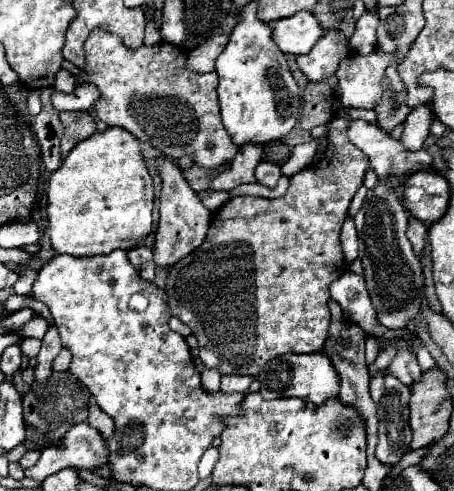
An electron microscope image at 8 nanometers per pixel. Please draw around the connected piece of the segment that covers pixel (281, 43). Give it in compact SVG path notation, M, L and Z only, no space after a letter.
M298 11L288 19L278 19L272 23L272 29L278 47L292 55L306 55L324 31L312 11Z

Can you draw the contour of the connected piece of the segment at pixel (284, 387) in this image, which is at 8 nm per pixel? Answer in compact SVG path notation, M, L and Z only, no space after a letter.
M286 353L276 359L272 359L264 371L256 375L260 381L260 395L264 399L276 399L276 397L300 397L304 401L310 401L314 405L322 405L328 399L336 399L340 391L340 377L334 371L334 365L328 355L324 353L308 353L308 355L296 355Z

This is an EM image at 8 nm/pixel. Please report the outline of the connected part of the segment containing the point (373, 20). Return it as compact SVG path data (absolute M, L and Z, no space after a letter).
M364 11L364 15L356 21L356 31L350 37L350 47L360 55L368 55L370 51L374 51L376 27L378 27L378 11Z

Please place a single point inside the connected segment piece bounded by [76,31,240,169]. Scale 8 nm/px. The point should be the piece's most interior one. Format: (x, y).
(149, 92)

